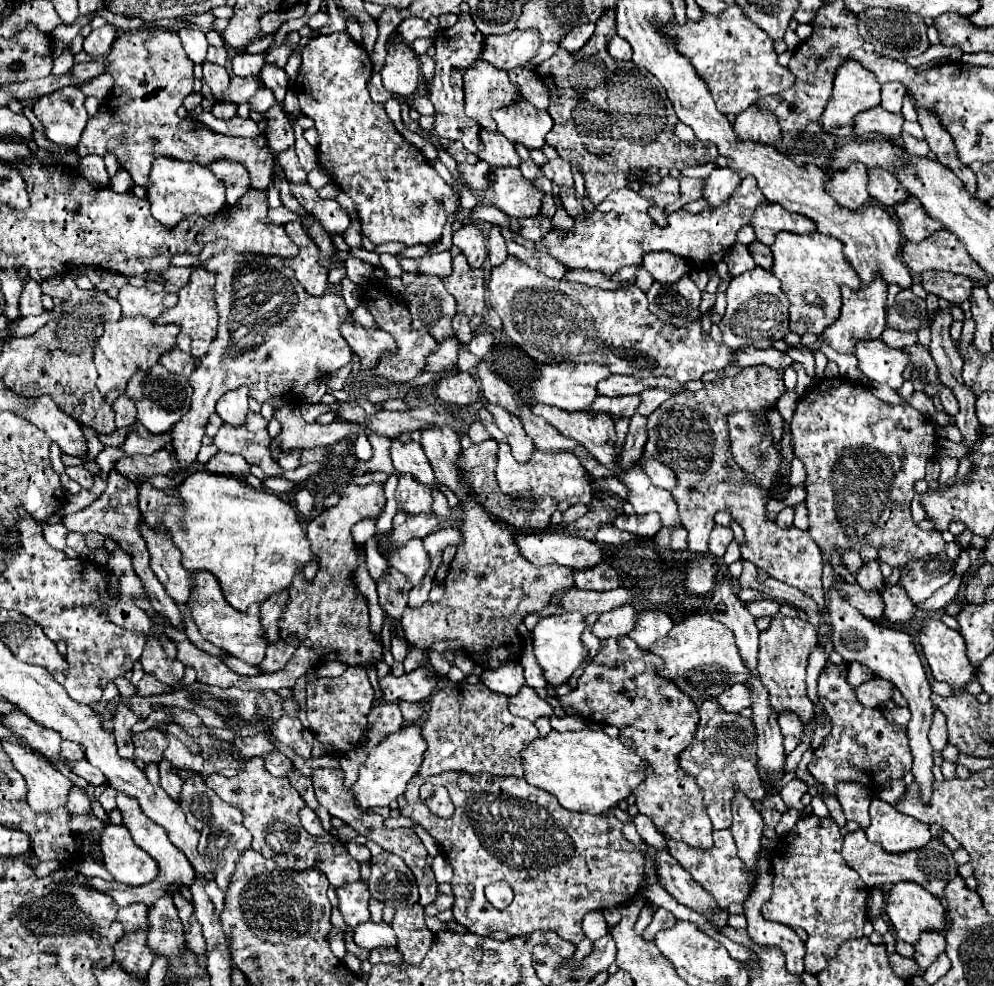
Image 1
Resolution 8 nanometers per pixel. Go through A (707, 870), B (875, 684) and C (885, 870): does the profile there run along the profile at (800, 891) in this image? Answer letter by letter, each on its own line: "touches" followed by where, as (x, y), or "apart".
A: apart
B: apart
C: touches (852, 867)

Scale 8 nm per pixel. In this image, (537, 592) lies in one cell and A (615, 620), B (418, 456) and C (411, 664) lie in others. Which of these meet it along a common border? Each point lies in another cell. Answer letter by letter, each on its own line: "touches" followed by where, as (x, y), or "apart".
A: apart
B: touches (429, 463)
C: touches (419, 647)

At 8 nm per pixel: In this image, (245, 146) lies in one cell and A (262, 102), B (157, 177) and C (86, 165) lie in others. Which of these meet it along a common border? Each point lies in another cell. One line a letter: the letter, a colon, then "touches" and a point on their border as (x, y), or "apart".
A: apart
B: touches (174, 158)
C: touches (92, 153)

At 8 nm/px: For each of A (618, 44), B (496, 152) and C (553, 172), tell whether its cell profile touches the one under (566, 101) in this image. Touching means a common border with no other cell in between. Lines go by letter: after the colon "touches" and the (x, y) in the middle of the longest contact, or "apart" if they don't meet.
A: touches (617, 59)
B: apart
C: touches (565, 159)

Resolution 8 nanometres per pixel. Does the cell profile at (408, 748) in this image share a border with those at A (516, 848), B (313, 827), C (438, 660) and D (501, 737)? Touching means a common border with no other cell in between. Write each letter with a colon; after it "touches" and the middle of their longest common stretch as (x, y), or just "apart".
A: touches (406, 786)
B: apart
C: apart
D: touches (425, 748)

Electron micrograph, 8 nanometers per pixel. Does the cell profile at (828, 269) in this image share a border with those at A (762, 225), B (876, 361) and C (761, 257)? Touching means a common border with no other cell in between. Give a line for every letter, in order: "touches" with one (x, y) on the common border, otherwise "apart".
A: touches (791, 233)
B: apart
C: touches (772, 258)

